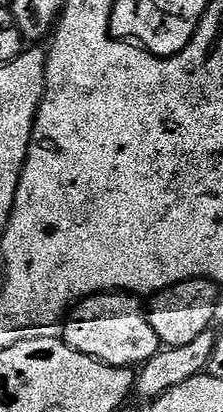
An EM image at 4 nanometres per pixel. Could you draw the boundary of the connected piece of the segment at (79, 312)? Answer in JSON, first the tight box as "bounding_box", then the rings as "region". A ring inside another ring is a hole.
{"bounding_box":[69,291,161,367],"region":[[[121,291],[88,295],[80,299],[69,311],[70,343],[114,367],[143,364],[161,350],[161,342],[144,305],[142,307],[135,299],[138,298],[134,294]]]}

